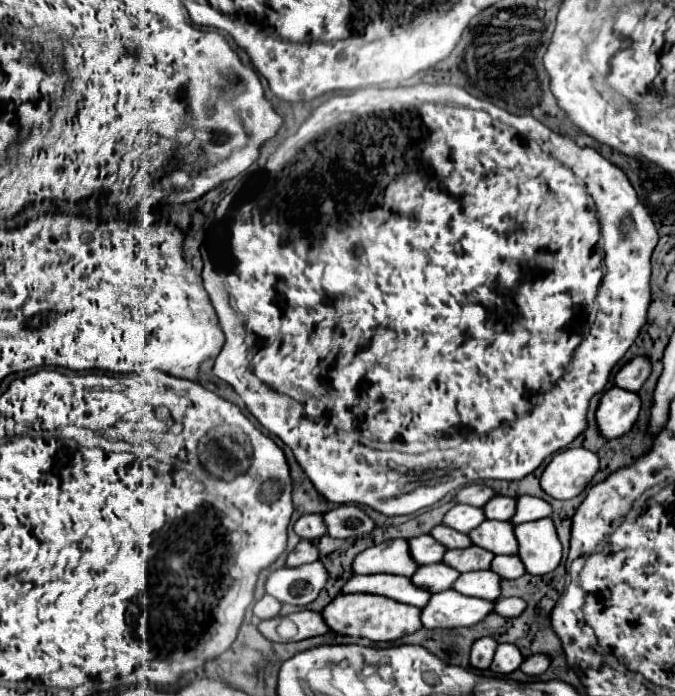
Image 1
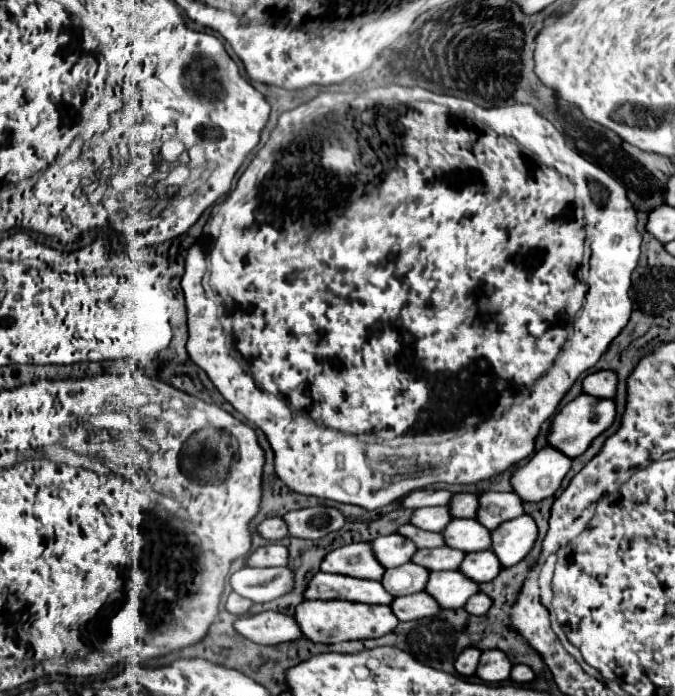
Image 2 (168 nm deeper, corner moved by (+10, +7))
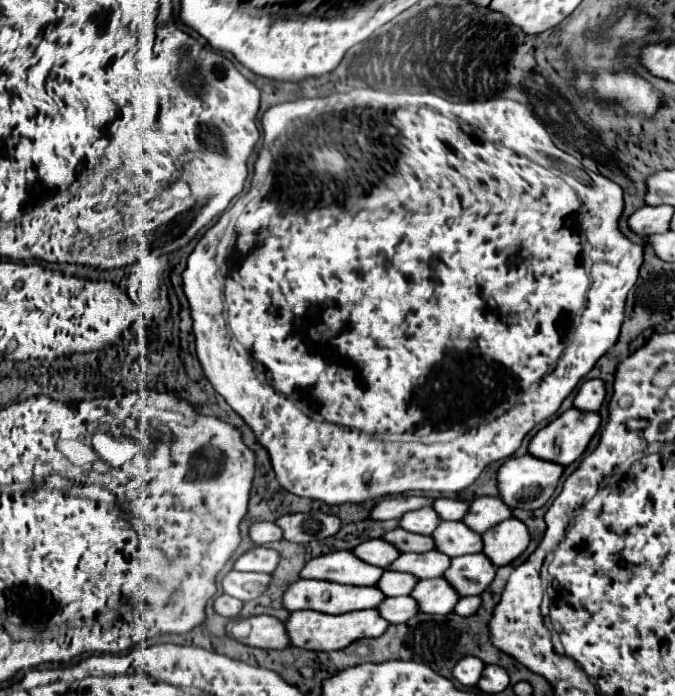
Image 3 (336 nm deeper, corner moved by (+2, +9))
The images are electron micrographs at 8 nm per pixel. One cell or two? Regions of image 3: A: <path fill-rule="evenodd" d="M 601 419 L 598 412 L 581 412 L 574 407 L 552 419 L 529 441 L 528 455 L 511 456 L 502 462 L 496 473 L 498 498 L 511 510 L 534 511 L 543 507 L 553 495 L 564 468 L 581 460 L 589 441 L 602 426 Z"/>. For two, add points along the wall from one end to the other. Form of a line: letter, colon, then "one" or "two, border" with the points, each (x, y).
A: two, border (528, 455), (557, 462), (563, 468)

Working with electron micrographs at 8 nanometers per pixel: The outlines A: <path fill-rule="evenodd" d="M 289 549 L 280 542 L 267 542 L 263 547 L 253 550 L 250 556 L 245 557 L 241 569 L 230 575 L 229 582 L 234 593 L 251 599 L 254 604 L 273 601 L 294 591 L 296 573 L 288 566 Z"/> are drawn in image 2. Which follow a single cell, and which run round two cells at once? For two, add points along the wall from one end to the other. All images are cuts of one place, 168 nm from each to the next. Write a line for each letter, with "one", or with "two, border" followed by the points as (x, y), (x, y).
A: two, border (243, 564), (260, 567), (287, 566)

